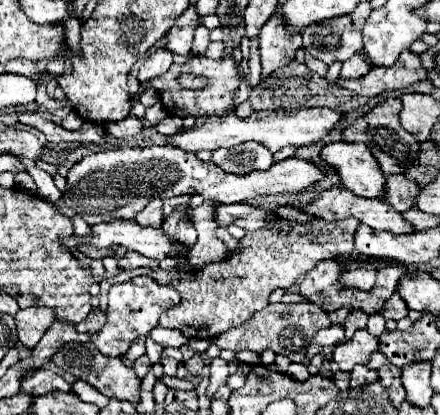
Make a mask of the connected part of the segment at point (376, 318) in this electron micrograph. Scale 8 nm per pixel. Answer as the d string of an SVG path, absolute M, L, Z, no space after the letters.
M372 314L368 318L368 328L366 328L370 334L374 334L376 338L380 338L380 334L386 330L386 320L382 314Z

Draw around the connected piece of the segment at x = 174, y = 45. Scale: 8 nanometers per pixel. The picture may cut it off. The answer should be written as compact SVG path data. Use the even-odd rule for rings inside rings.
M190 6L182 16L176 18L174 26L166 34L166 48L172 54L190 54L192 50L192 40L194 40L194 30L198 26L198 14Z

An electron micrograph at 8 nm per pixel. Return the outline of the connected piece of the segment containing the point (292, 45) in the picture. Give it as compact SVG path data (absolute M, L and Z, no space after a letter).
M276 12L260 32L260 80L264 82L272 72L290 64L296 58L298 48L302 48L302 38L288 36L288 32L284 32L284 24L280 24L280 12Z

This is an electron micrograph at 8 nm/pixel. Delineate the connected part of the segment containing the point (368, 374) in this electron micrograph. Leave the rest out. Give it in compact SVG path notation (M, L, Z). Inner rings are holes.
M358 364L352 372L350 372L350 388L360 388L360 386L366 386L366 384L372 384L376 382L376 372L370 370L368 366L362 366Z

